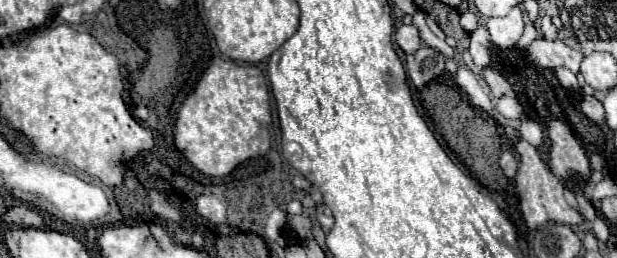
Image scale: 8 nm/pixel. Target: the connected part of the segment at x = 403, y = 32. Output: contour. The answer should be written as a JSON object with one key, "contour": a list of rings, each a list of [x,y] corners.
{"contour":[[[402,24],[398,30],[396,30],[396,44],[406,52],[406,54],[412,54],[420,48],[422,40],[418,36],[418,28],[416,26],[406,26]]]}

